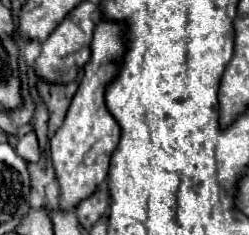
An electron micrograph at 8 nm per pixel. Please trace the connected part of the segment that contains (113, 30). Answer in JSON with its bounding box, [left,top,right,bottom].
[50,19,128,209]

